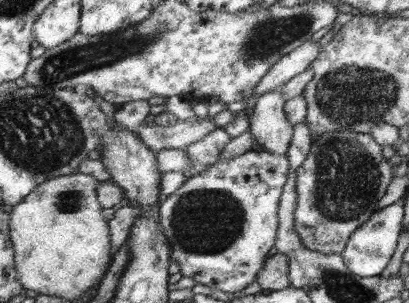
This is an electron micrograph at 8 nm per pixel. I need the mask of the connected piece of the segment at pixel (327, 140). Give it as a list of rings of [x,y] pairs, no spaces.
[[[332,131],[331,133],[323,133],[317,139],[312,141],[310,152],[305,158],[305,161],[296,169],[296,192],[297,192],[297,201],[296,208],[294,211],[294,229],[299,236],[299,240],[303,242],[305,248],[310,251],[317,251],[325,255],[329,254],[343,254],[343,251],[346,250],[346,245],[350,241],[351,234],[354,233],[358,227],[361,227],[369,217],[372,217],[377,209],[377,201],[379,197],[383,197],[387,185],[391,183],[393,179],[393,171],[391,171],[391,165],[389,161],[381,155],[381,144],[372,136],[367,133],[359,133],[357,131]]]

